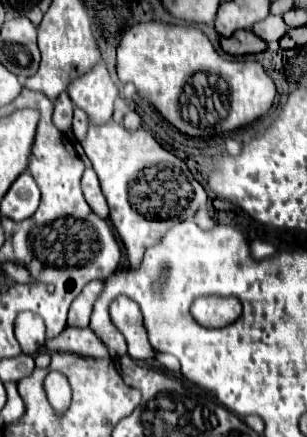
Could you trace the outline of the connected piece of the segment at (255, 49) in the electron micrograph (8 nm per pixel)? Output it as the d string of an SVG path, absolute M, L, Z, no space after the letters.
M237 31L229 39L219 37L221 47L229 55L253 55L253 53L263 53L267 49L267 43L259 39L253 31Z

